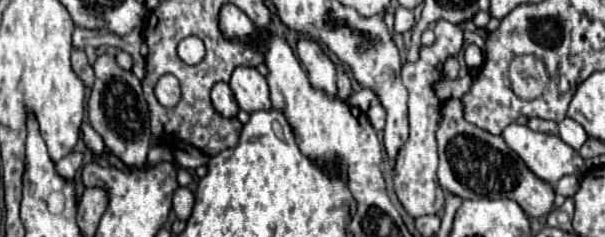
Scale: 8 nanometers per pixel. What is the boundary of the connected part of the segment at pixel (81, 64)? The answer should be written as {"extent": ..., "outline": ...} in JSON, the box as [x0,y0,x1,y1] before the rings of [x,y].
{"extent":[72,50,94,90],"outline":[[[72,50],[72,70],[82,80],[86,90],[90,90],[92,82],[94,82],[94,72],[92,72],[92,66],[88,64],[88,60],[86,60],[84,50]]]}

